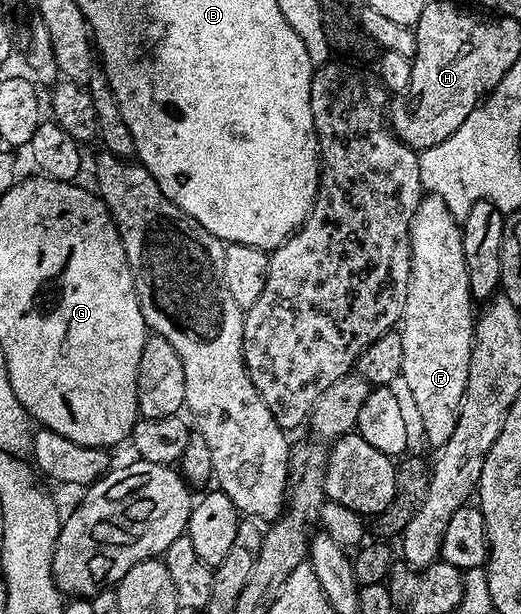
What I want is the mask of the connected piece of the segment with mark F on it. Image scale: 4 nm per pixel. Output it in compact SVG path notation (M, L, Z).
M432 195L422 196L409 221L409 282L399 322L403 345L400 380L409 388L421 429L433 447L440 447L455 431L473 350L475 298L469 292L462 232L443 199Z

